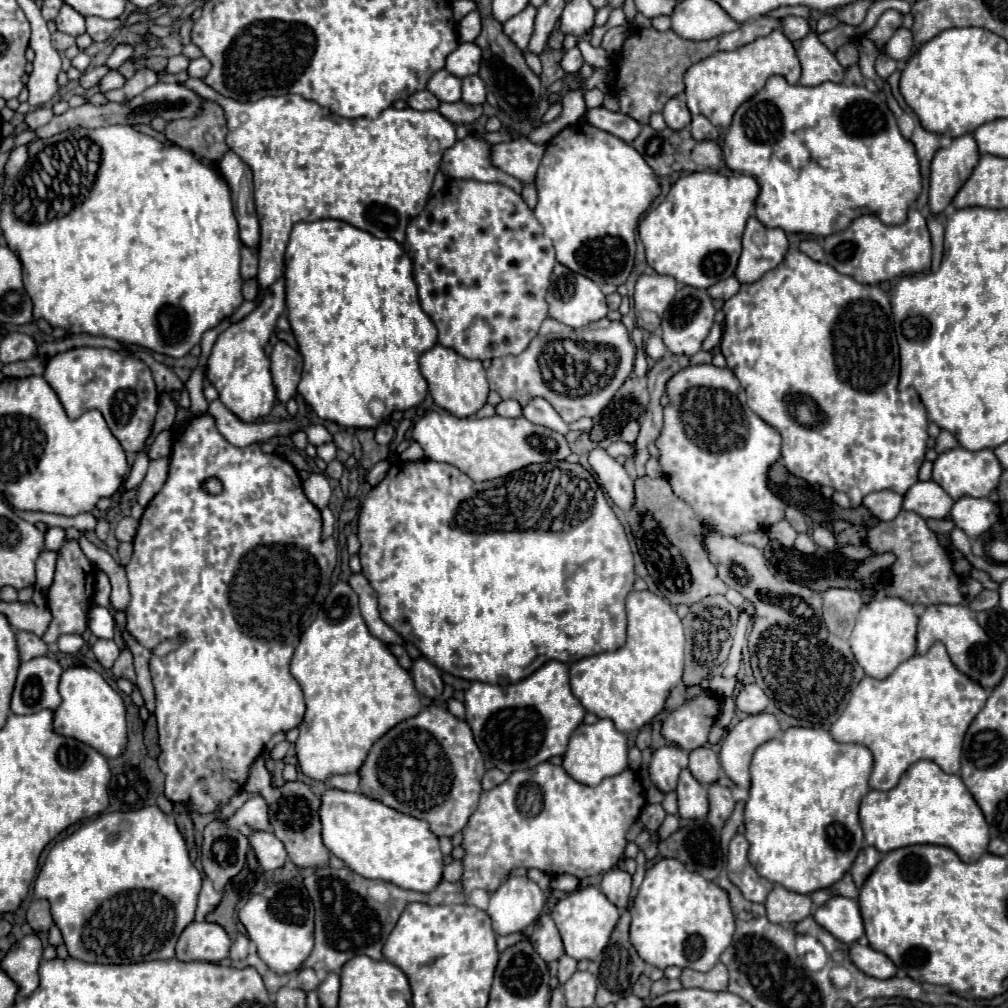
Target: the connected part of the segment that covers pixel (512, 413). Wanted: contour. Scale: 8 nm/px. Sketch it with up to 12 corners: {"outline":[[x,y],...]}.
{"outline":[[502,400],[496,414],[504,418],[522,416],[522,406],[516,400]]}

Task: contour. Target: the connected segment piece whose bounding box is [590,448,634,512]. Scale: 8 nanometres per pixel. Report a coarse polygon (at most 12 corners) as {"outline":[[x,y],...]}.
{"outline":[[602,448],[590,466],[612,502],[628,512],[634,482]]}

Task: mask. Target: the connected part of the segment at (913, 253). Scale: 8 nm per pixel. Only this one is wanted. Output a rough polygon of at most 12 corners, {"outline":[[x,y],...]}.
{"outline":[[856,218],[824,238],[824,256],[860,284],[926,272],[928,222]]}

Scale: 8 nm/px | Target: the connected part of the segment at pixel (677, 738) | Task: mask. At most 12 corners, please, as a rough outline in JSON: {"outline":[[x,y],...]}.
{"outline":[[702,690],[672,710],[662,736],[690,752],[706,744],[720,698]]}

